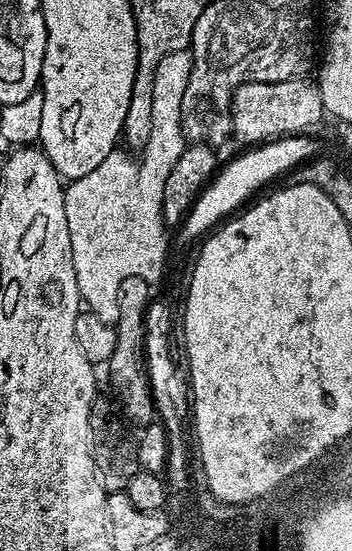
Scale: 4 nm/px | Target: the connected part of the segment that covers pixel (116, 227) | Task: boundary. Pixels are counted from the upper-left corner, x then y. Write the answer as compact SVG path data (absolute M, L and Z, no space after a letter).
M189 49L175 51L177 57L170 57L159 62L155 67L155 92L153 110L151 110L151 139L147 139L145 148L140 150L141 162L128 152L114 151L91 171L91 175L83 175L78 181L70 181L65 185L65 210L67 211L67 231L71 231L71 255L75 263L75 279L79 283L81 300L88 312L99 319L105 317L103 323L116 326L119 319L118 291L123 279L138 277L150 283L156 283L165 273L165 252L169 249L169 241L165 238L167 226L161 218L163 207L163 187L167 184L167 175L171 175L171 167L179 163L179 155L185 150L187 138L181 129L181 108L183 107L183 91L187 91L187 81L191 79L193 55Z

